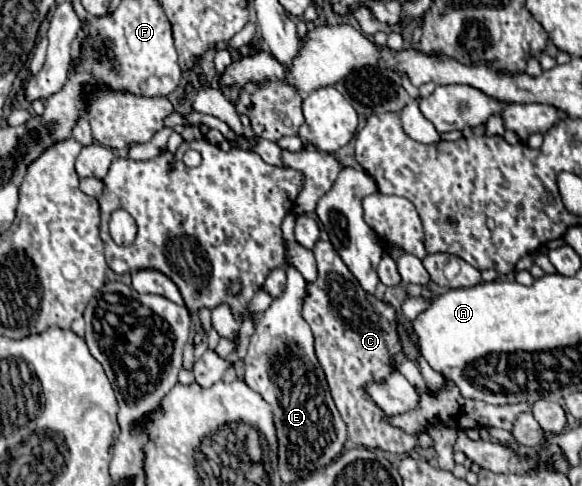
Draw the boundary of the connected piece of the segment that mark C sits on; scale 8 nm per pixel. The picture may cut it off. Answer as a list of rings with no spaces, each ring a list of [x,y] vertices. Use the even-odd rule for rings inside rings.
[[[318,241],[318,243],[316,243],[316,245],[314,245],[314,255],[316,255],[316,263],[318,263],[318,277],[316,277],[316,281],[312,281],[312,283],[308,283],[308,285],[306,285],[306,297],[304,297],[304,305],[302,305],[302,317],[304,317],[304,321],[306,321],[306,323],[308,323],[308,325],[310,325],[310,329],[312,329],[312,333],[314,333],[314,351],[316,351],[316,357],[318,357],[318,361],[320,361],[320,365],[322,365],[322,369],[324,369],[324,373],[326,373],[326,381],[328,381],[328,387],[330,387],[330,393],[332,393],[332,399],[334,399],[334,403],[336,403],[336,407],[338,407],[338,411],[340,411],[340,415],[342,415],[342,419],[344,419],[344,423],[346,423],[346,425],[348,425],[348,439],[350,439],[350,441],[352,441],[352,443],[356,443],[356,445],[364,445],[364,447],[368,447],[368,449],[382,449],[382,451],[388,451],[388,453],[398,453],[398,455],[404,455],[404,453],[410,453],[410,451],[414,451],[414,447],[416,447],[416,445],[418,445],[418,437],[416,437],[416,435],[410,435],[410,433],[406,433],[406,431],[402,431],[402,429],[400,429],[400,427],[394,427],[394,425],[390,425],[390,423],[388,423],[388,415],[386,415],[386,413],[384,413],[384,411],[382,411],[382,409],[380,409],[380,407],[378,407],[378,405],[376,405],[376,403],[374,403],[374,401],[372,401],[372,399],[370,399],[370,395],[368,395],[368,393],[366,393],[366,385],[368,385],[368,383],[384,383],[384,381],[386,381],[386,379],[388,379],[388,377],[390,377],[390,373],[392,373],[392,371],[394,371],[394,355],[398,355],[398,353],[402,353],[402,343],[400,343],[400,335],[398,335],[398,323],[396,323],[396,321],[398,321],[398,319],[396,319],[396,309],[394,309],[394,307],[392,307],[392,305],[390,305],[390,303],[386,303],[386,301],[380,301],[380,299],[376,299],[376,297],[374,297],[374,295],[368,295],[368,293],[366,293],[366,291],[364,291],[364,289],[362,289],[362,287],[360,287],[360,283],[358,283],[358,279],[356,279],[356,277],[354,277],[354,275],[352,275],[352,273],[350,273],[350,269],[348,269],[348,267],[346,267],[346,265],[344,265],[344,261],[342,261],[342,259],[340,259],[340,255],[338,255],[338,253],[336,253],[336,249],[334,249],[334,247],[332,247],[332,243],[330,243],[330,241]],[[332,255],[338,255],[338,275],[336,275],[336,265],[332,265],[332,261],[334,261],[334,259],[328,259],[328,257],[332,257]]]

